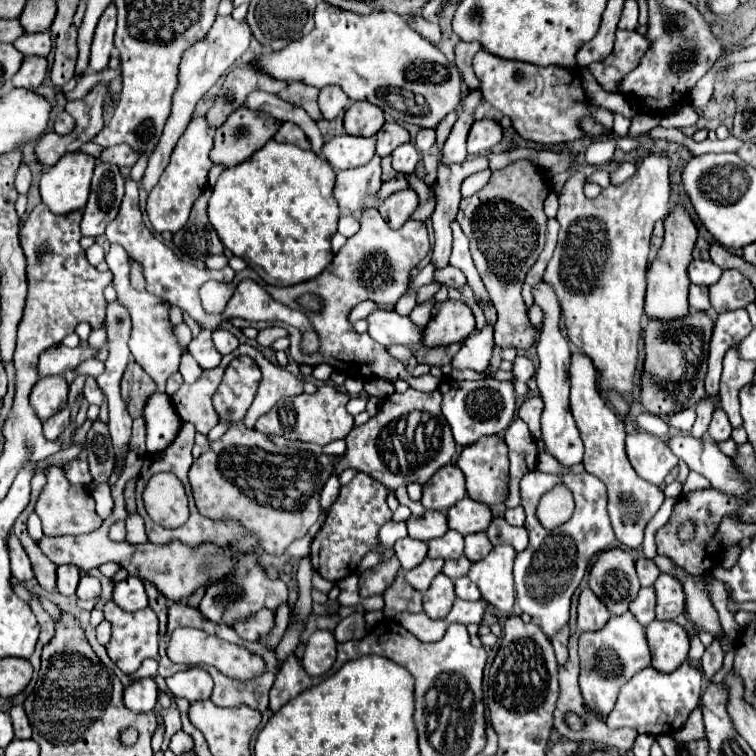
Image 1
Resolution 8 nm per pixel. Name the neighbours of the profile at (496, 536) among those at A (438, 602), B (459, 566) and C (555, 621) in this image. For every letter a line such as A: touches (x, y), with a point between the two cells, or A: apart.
A: apart
B: apart
C: touches (527, 539)

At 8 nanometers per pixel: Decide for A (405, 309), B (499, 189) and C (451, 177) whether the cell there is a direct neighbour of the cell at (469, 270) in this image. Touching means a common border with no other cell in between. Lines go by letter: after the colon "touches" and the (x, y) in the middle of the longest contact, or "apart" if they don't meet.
A: apart
B: touches (472, 259)
C: touches (451, 240)

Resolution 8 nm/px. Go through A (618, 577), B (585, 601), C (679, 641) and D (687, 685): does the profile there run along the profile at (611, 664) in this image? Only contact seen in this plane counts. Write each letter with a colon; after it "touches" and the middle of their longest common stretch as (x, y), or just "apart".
A: touches (619, 615)
B: touches (597, 629)
C: touches (648, 645)
D: touches (622, 686)

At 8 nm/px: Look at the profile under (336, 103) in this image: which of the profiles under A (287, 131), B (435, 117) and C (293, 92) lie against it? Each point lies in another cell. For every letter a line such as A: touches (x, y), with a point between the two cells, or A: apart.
A: apart
B: touches (340, 87)
C: touches (317, 102)

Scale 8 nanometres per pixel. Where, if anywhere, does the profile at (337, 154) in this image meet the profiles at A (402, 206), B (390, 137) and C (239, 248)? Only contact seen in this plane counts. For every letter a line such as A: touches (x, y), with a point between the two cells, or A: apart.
A: apart
B: touches (375, 144)
C: touches (327, 161)

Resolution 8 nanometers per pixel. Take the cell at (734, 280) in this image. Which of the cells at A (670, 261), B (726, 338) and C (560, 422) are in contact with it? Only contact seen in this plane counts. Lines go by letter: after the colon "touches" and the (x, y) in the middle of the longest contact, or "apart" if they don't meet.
A: apart
B: touches (729, 310)
C: apart

